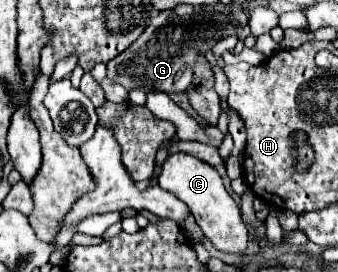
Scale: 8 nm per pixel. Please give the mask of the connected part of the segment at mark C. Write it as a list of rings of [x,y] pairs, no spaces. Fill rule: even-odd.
[[[182,152],[170,154],[162,166],[160,188],[172,192],[176,198],[180,198],[182,202],[188,204],[192,216],[196,218],[196,224],[202,228],[204,236],[216,246],[216,250],[238,252],[238,254],[242,254],[246,250],[248,228],[242,222],[238,204],[224,188],[224,182],[214,166],[210,166],[190,154],[182,154]]]

